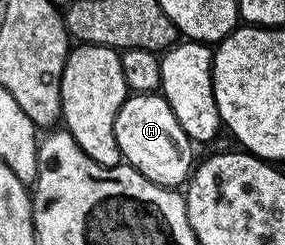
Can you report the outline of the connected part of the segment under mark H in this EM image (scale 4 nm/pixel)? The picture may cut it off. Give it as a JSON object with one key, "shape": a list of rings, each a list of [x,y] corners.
{"shape":[[[136,93],[127,96],[120,107],[114,124],[116,143],[122,152],[123,162],[131,165],[144,179],[167,187],[185,186],[195,164],[195,142],[176,123],[172,107],[158,93]]]}

